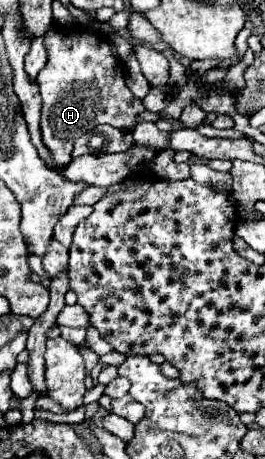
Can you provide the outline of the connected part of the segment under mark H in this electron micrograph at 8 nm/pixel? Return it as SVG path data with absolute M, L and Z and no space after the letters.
M53 23L53 27L45 33L45 47L47 47L47 65L43 67L35 83L43 97L41 109L43 143L53 153L57 165L67 165L71 161L73 139L95 129L99 123L107 123L123 131L133 129L135 117L143 113L145 107L127 89L123 73L117 73L119 59L111 53L111 43L105 35L91 31L87 27L81 29L81 25L73 23L71 25Z

